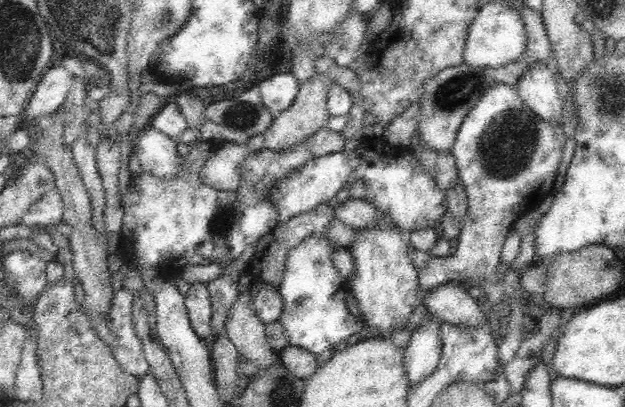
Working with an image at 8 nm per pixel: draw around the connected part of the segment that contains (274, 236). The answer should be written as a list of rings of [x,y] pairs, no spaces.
[[[321,203],[305,213],[295,215],[283,223],[277,223],[268,234],[263,235],[256,243],[257,247],[255,247],[254,254],[249,260],[249,266],[246,268],[247,273],[252,275],[254,281],[262,281],[262,283],[268,283],[271,287],[277,288],[284,276],[284,265],[289,251],[298,247],[303,239],[309,238],[309,235],[325,236],[325,231],[333,217],[334,209],[327,203]]]

